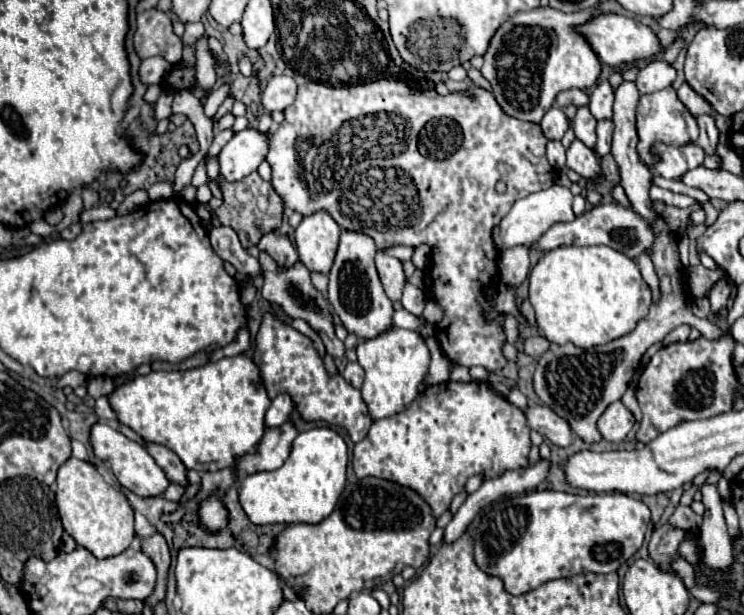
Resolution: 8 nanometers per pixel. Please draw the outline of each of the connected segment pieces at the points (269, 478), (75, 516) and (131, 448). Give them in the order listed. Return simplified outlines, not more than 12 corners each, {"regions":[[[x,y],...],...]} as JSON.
{"regions":[[[300,432],[274,472],[240,480],[254,524],[318,524],[346,486],[348,446]],[[78,458],[58,470],[64,530],[96,558],[124,552],[134,510]],[[108,424],[90,428],[92,452],[138,496],[168,488],[144,446]]]}

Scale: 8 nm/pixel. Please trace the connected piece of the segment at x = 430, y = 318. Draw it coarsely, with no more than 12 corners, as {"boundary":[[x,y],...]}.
{"boundary":[[428,300],[424,308],[426,322],[436,324],[442,314],[436,302]]}

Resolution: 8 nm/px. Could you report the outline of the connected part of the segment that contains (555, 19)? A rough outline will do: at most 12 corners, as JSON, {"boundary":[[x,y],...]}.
{"boundary":[[538,6],[490,38],[484,78],[504,114],[540,122],[600,60],[574,32],[600,10]]}

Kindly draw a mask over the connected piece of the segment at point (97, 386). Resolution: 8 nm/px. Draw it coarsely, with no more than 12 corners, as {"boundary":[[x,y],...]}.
{"boundary":[[98,376],[88,384],[88,396],[94,400],[108,396],[114,382],[108,376]]}

